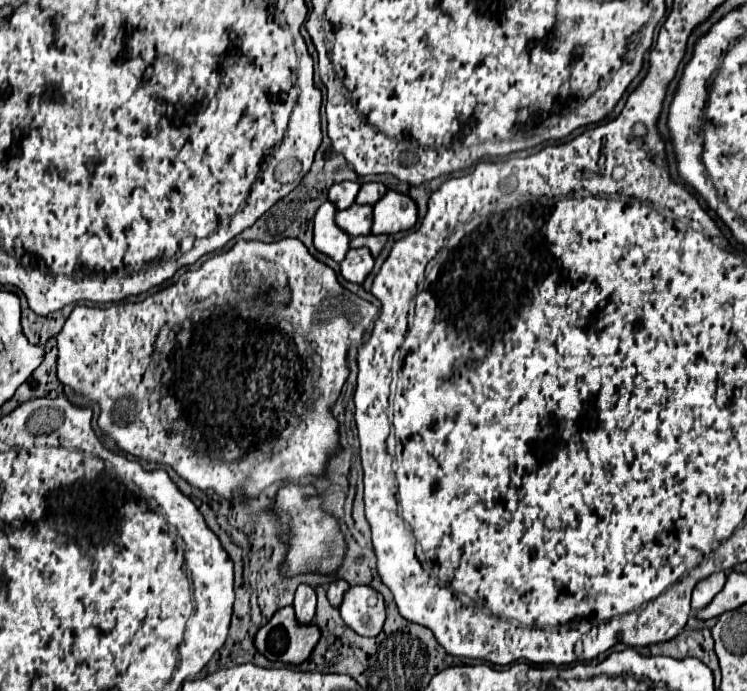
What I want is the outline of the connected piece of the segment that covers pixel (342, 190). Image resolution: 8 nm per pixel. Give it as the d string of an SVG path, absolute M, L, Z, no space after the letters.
M339 182L335 186L331 186L327 200L333 202L337 206L337 210L345 210L355 202L355 196L359 192L359 184L357 182Z

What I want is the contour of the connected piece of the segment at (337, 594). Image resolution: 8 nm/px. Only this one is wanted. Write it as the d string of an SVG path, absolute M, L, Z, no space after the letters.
M335 580L331 582L329 590L327 590L327 598L329 598L329 604L339 608L341 602L343 602L343 594L349 590L349 584L345 580Z

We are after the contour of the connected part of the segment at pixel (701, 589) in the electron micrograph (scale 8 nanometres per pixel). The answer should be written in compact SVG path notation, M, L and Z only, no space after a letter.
M717 572L717 574L711 574L711 576L703 578L703 580L695 586L695 590L693 590L691 610L697 612L697 610L701 610L703 606L707 606L707 604L715 598L715 594L723 588L723 584L725 584L725 574L723 574L723 572Z

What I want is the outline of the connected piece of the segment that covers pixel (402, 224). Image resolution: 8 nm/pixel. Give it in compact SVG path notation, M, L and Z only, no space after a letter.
M389 190L373 206L373 226L371 234L397 234L411 230L417 222L417 206L407 194Z

